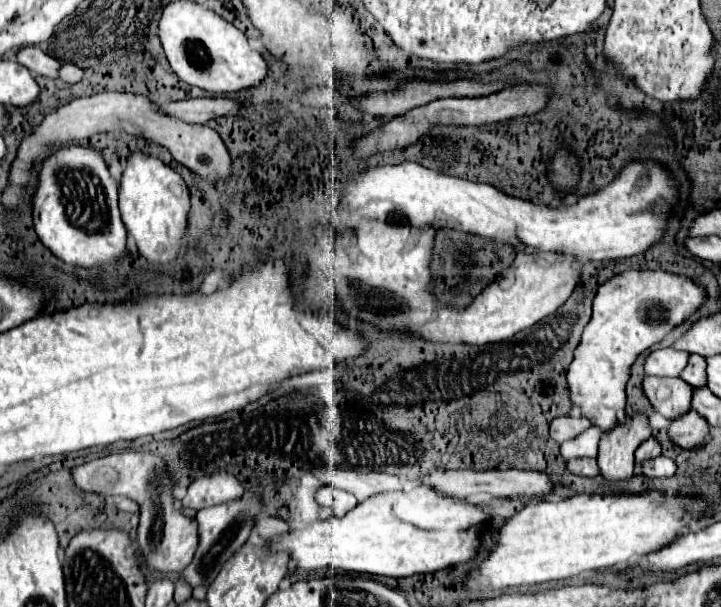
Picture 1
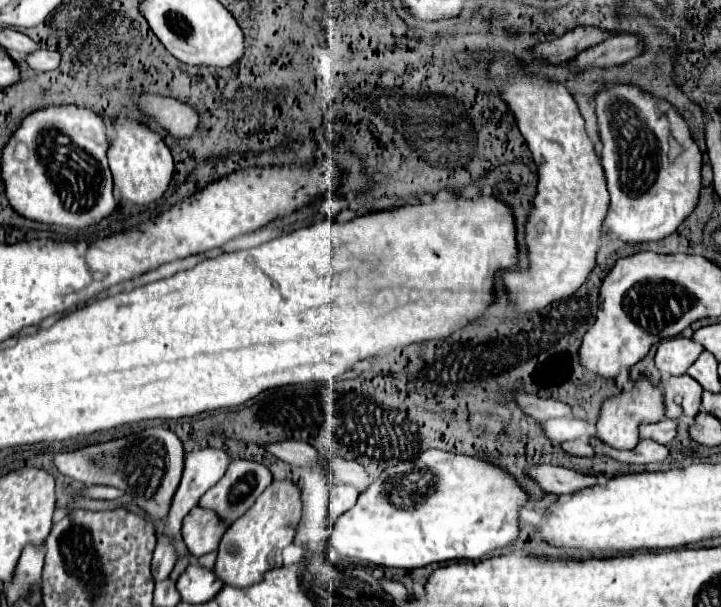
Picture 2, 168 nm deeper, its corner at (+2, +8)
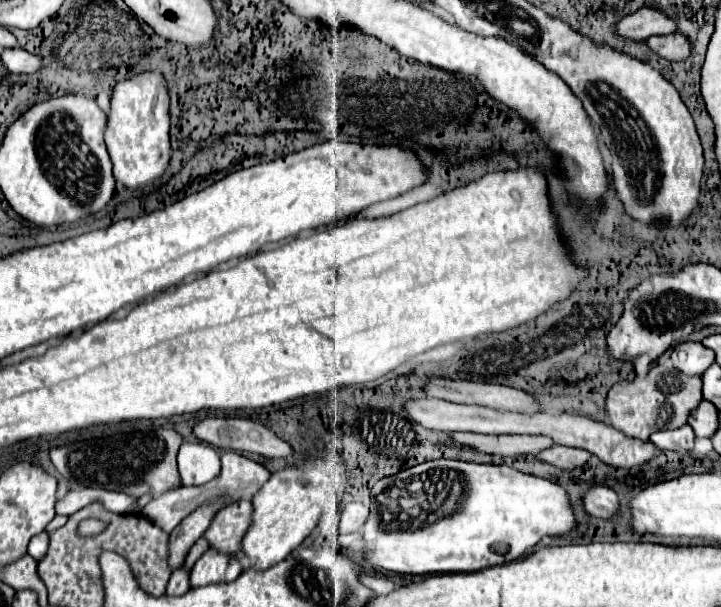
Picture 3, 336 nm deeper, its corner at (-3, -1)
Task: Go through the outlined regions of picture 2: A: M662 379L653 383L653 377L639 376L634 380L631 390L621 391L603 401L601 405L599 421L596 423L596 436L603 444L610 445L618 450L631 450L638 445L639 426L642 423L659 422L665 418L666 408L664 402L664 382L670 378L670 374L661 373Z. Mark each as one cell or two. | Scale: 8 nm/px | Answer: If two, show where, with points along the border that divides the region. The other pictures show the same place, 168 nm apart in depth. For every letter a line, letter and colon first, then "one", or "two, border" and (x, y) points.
A: one

